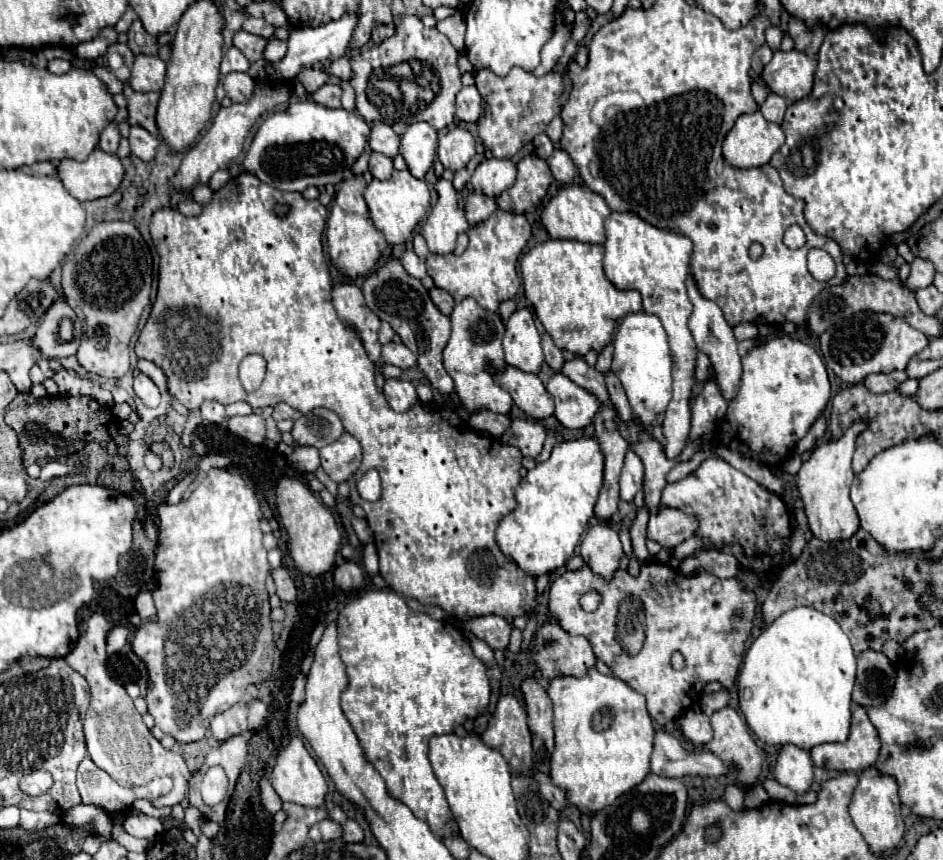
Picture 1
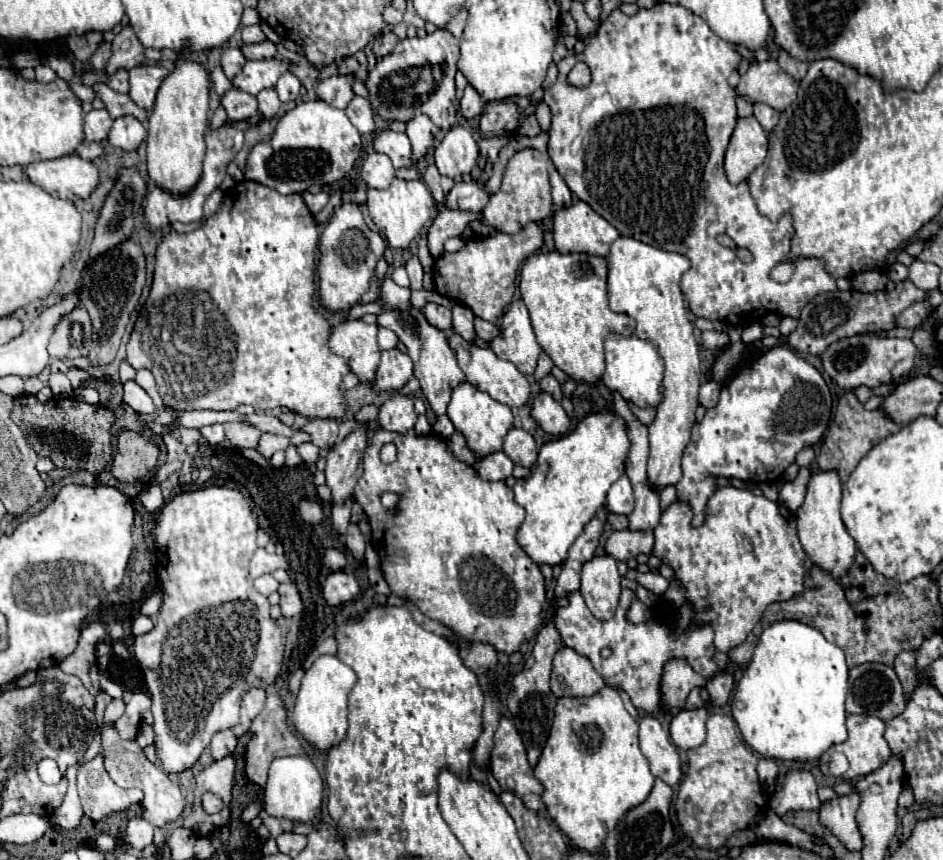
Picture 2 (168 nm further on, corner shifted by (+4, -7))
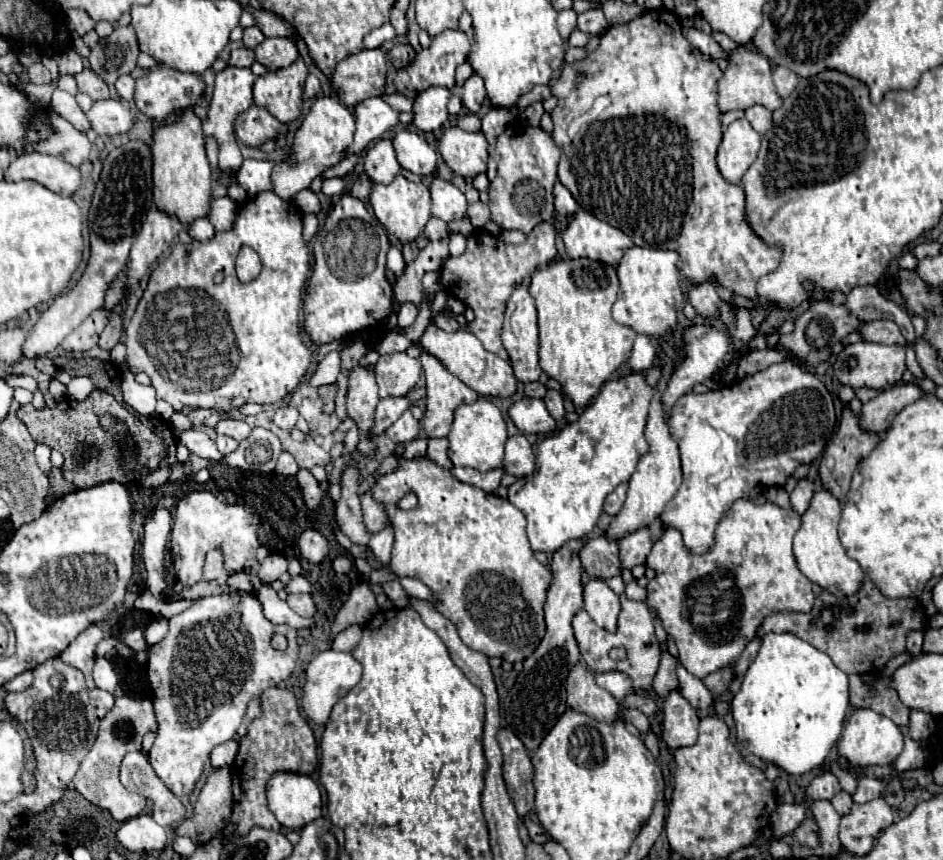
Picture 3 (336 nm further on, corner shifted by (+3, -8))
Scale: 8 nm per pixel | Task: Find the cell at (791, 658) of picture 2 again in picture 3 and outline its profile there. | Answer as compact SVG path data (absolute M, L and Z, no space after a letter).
M767 633L763 637L763 645L749 665L743 685L739 693L731 701L731 713L735 719L737 741L743 747L745 755L757 755L759 759L779 765L779 769L789 775L803 775L815 767L819 767L833 743L839 739L843 729L843 719L849 707L849 683L847 675L835 667L831 657L807 641L791 633Z

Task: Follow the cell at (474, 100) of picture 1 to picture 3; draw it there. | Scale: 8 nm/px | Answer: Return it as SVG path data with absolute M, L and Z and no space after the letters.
M473 73L473 75L465 81L465 85L463 85L463 89L461 89L461 101L463 101L463 105L465 105L471 113L477 113L485 97L487 97L487 93L485 93L485 83L481 81L481 77L479 77L477 73Z

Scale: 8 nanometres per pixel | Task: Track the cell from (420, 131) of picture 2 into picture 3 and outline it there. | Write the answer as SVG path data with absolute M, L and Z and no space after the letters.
M429 87L415 97L413 123L421 131L437 131L447 121L447 103L453 97L455 87Z

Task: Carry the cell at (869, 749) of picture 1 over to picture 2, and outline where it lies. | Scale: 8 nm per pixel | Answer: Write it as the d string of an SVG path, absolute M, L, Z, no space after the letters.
M848 714L846 726L848 726L848 740L828 748L820 756L822 774L828 776L828 760L834 752L846 754L850 762L850 768L844 778L866 776L890 760L892 752L882 736L884 722L880 718L868 716L868 714L858 714L858 716Z

